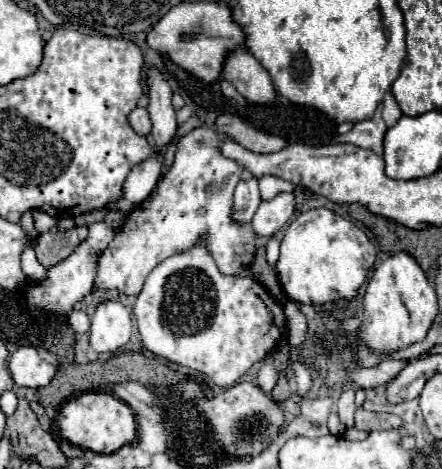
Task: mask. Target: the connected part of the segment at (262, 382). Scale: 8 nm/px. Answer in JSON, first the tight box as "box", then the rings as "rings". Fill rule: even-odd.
{"box":[258,356,276,392],"rings":[[[264,356],[262,366],[260,366],[260,370],[258,370],[258,386],[260,386],[264,392],[272,392],[274,384],[276,384],[276,370],[274,370],[274,366],[272,366],[270,356]]]}

